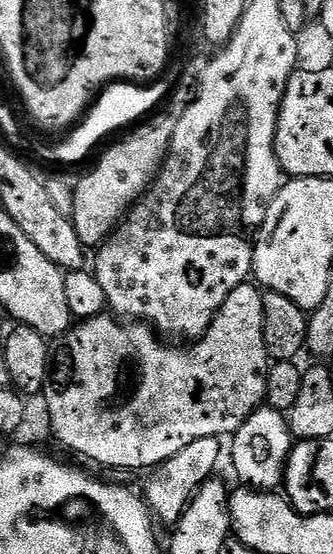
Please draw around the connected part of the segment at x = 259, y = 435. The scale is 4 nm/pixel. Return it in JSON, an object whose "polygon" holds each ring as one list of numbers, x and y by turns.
{"polygon":[[270,407,254,409,230,441,231,465,244,486,254,490,275,491,283,485,283,472,287,470,287,457,293,444,291,429,287,426,284,414]]}

